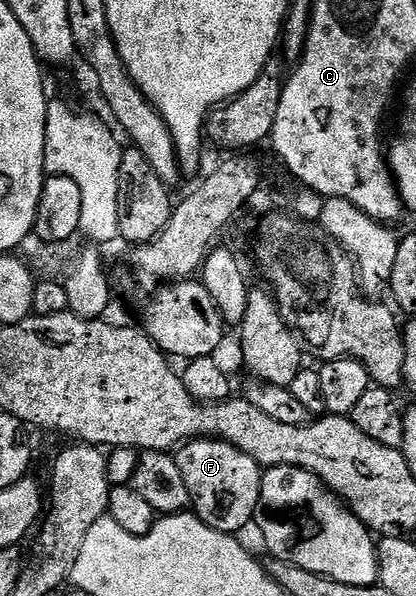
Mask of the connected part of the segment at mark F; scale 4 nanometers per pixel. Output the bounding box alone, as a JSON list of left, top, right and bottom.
[175,438,262,535]

